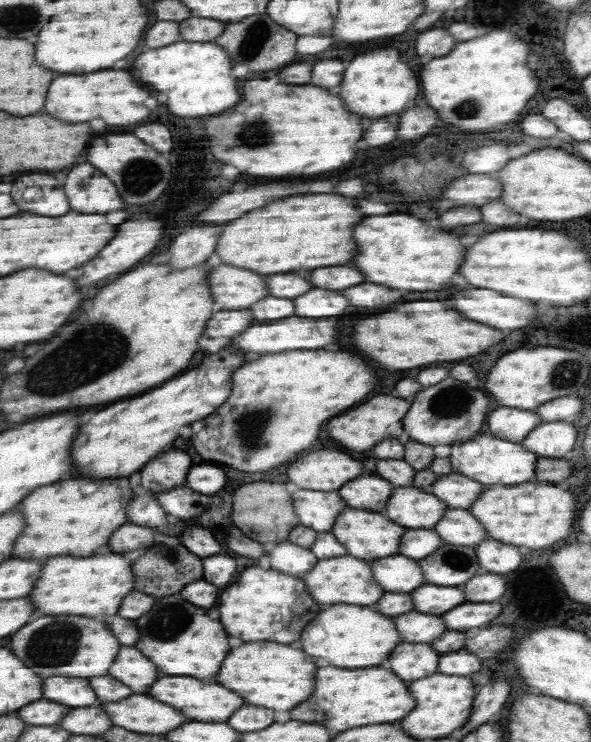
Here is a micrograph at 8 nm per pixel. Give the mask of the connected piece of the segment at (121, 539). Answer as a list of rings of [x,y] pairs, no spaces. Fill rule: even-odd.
[[[124,523],[122,528],[116,530],[116,536],[112,536],[112,540],[108,540],[109,552],[116,554],[124,554],[132,552],[138,548],[150,547],[158,542],[154,540],[156,529],[148,528],[148,526],[140,526],[140,524]]]

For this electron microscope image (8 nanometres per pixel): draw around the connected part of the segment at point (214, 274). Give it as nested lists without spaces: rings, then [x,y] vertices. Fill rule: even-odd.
[[[226,264],[210,268],[208,288],[218,310],[246,310],[268,294],[264,276]]]

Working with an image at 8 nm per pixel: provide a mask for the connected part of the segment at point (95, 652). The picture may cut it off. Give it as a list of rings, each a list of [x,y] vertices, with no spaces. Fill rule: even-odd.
[[[44,616],[26,624],[12,636],[12,652],[28,664],[40,676],[72,676],[91,679],[108,674],[108,668],[114,662],[114,656],[119,654],[119,640],[115,633],[108,630],[102,620],[90,616]]]

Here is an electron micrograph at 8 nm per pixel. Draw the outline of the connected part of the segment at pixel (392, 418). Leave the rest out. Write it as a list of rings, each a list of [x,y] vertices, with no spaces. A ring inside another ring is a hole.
[[[378,394],[372,400],[368,400],[366,404],[354,408],[352,412],[346,412],[344,416],[330,420],[328,434],[350,450],[356,450],[356,452],[370,450],[376,442],[402,434],[402,418],[408,412],[408,406],[410,406],[410,402],[406,402],[402,398],[388,398],[384,394]]]

